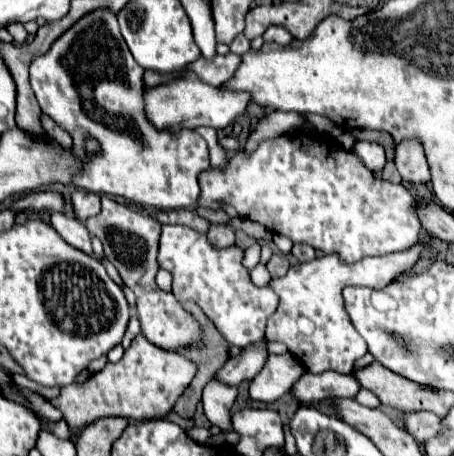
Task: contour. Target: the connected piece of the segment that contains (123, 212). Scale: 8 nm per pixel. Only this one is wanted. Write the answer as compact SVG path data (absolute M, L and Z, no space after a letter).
M102 195L102 211L94 217L86 219L88 231L98 237L104 245L106 259L118 269L122 281L134 291L136 303L138 303L138 319L142 325L144 337L150 339L150 343L156 343L158 347L164 347L168 351L174 351L178 347L190 347L198 345L200 341L200 325L198 321L182 309L182 305L176 301L172 293L160 291L156 287L156 243L160 237L160 223L148 215L142 215L122 203L116 203L108 195Z

